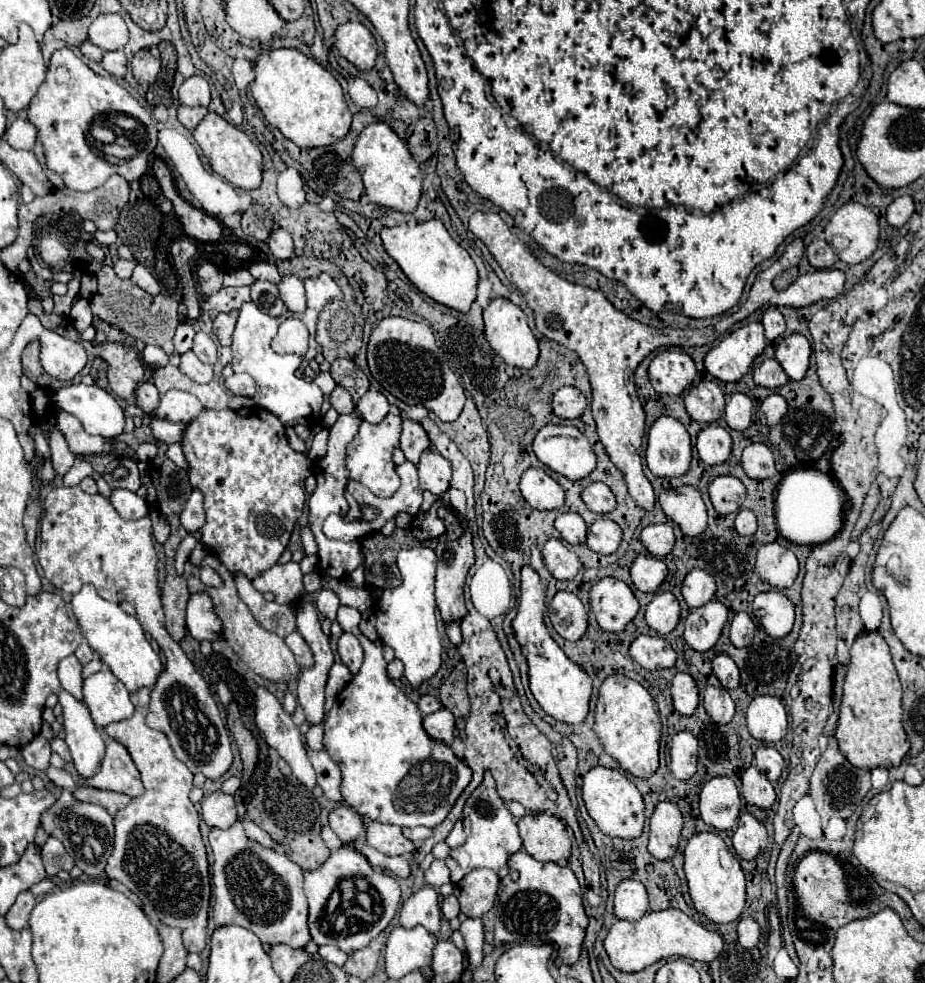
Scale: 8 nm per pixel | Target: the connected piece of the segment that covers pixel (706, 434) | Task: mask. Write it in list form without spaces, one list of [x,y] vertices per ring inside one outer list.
[[[711,423],[697,435],[697,453],[705,465],[721,465],[731,455],[731,435],[727,429]]]

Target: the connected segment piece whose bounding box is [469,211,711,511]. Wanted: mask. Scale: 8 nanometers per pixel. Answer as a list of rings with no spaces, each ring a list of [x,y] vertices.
[[[481,211],[473,213],[473,217],[469,219],[469,229],[487,245],[487,249],[501,265],[503,273],[509,275],[509,281],[523,293],[527,305],[535,313],[537,329],[547,339],[557,341],[579,355],[581,363],[587,369],[593,389],[591,411],[597,423],[599,441],[603,443],[611,461],[623,473],[629,487],[629,495],[635,499],[639,507],[651,511],[655,505],[655,493],[649,479],[643,475],[641,455],[639,455],[645,433],[645,411],[635,393],[633,373],[637,365],[657,347],[707,345],[711,343],[711,337],[707,337],[705,329],[655,331],[653,327],[629,319],[625,313],[617,311],[601,291],[569,283],[567,279],[547,269],[541,261],[537,261],[529,253],[529,249],[519,241],[519,237],[509,231],[505,221],[497,213],[481,213]]]

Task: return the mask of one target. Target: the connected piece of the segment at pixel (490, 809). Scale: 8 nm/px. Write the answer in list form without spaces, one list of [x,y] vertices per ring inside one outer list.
[[[489,771],[485,773],[483,783],[471,793],[471,797],[465,803],[463,825],[465,825],[465,833],[467,833],[465,845],[455,847],[449,853],[449,857],[445,859],[445,865],[451,869],[451,881],[453,883],[461,881],[469,871],[473,871],[477,867],[489,867],[499,877],[505,877],[509,873],[507,859],[509,859],[509,855],[513,855],[521,849],[521,837],[517,831],[517,821],[511,815],[511,811],[507,809],[505,801],[497,795],[495,783],[493,783],[493,777]]]

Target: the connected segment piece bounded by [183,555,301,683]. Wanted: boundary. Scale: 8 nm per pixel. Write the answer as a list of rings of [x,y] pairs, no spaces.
[[[209,555],[205,561],[203,561],[203,565],[209,565],[209,567],[213,567],[221,577],[223,577],[223,587],[207,587],[205,589],[205,585],[201,583],[201,579],[199,579],[199,569],[201,567],[197,567],[197,565],[193,565],[193,563],[185,563],[185,573],[183,573],[183,579],[187,581],[187,587],[189,587],[189,593],[201,593],[201,591],[205,591],[205,593],[209,593],[209,597],[211,597],[211,601],[213,601],[213,611],[217,613],[217,617],[221,619],[221,623],[223,623],[223,639],[229,643],[229,647],[239,655],[239,659],[247,665],[247,667],[251,667],[257,675],[261,675],[261,677],[265,677],[265,679],[269,679],[269,681],[273,681],[273,683],[279,683],[279,681],[295,681],[297,677],[299,677],[299,673],[301,673],[301,669],[299,669],[299,665],[297,665],[297,661],[295,661],[295,657],[293,657],[293,651],[285,645],[285,641],[279,637],[279,635],[275,635],[275,633],[271,633],[271,631],[267,631],[267,629],[263,629],[257,621],[255,621],[255,617],[251,615],[251,611],[247,609],[247,605],[241,601],[241,597],[237,595],[237,589],[235,589],[235,581],[233,581],[233,573],[229,573],[229,569],[225,569],[225,565],[221,565],[221,561],[217,561],[217,557],[213,557],[213,555]]]

